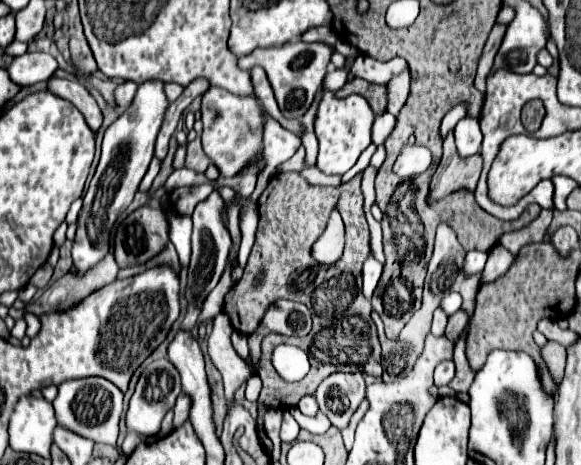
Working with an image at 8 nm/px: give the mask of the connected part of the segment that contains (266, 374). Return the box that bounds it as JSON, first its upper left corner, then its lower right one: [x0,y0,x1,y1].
[258,333,338,427]

